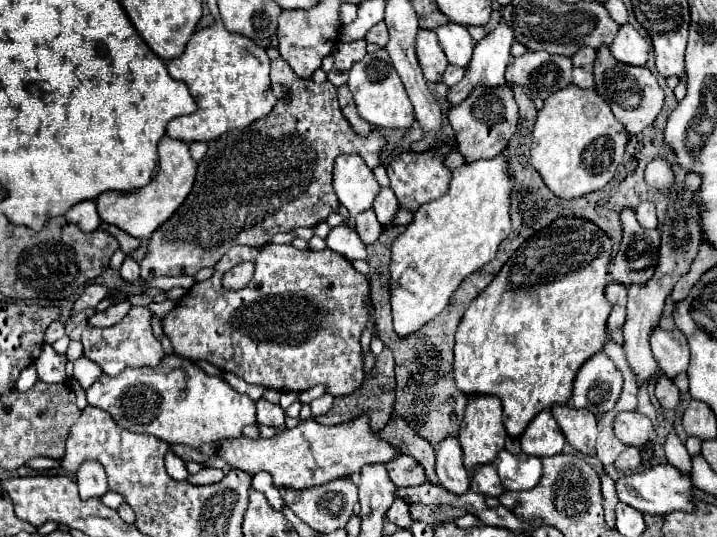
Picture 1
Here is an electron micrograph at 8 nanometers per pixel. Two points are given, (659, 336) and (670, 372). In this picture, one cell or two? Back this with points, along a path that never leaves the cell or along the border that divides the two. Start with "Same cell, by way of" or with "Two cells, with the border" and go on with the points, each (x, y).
Same cell, by way of (671, 354)

